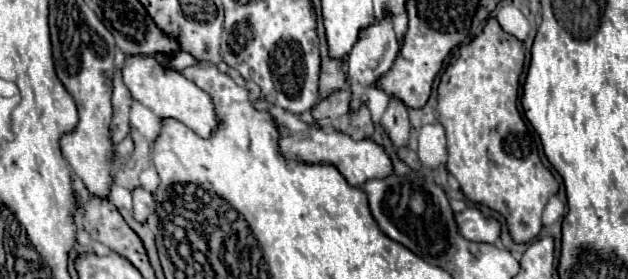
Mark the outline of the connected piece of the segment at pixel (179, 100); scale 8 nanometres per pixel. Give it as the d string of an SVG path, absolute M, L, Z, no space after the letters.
M126 56L122 64L122 78L130 94L148 106L158 118L176 118L202 138L208 138L214 132L216 118L210 96L180 72L160 66L154 56Z

